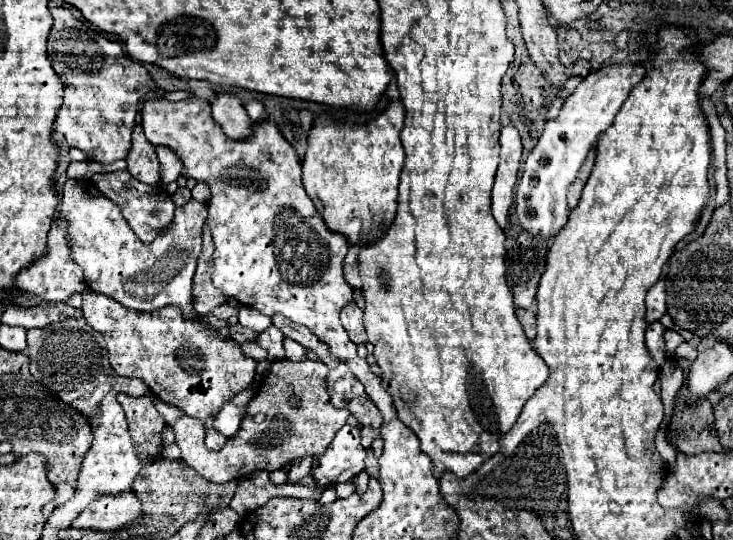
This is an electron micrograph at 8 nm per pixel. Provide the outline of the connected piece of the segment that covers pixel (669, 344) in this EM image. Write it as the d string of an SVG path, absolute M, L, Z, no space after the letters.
M665 330L665 348L667 348L669 354L671 354L681 342L683 342L683 336L681 336L679 332L675 332L675 330Z

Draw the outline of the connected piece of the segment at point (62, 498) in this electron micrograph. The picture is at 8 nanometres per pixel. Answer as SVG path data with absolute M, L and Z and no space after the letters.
M61 482L61 484L57 484L57 486L55 486L55 490L57 490L55 504L63 504L63 502L67 502L67 500L73 496L73 486L71 486L71 484Z

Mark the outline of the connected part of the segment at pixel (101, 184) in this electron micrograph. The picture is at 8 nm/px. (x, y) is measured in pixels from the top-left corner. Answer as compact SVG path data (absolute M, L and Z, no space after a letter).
M127 170L125 172L109 172L109 174L95 174L93 184L99 188L101 194L105 194L107 198L111 198L119 210L123 212L125 220L129 222L129 226L133 228L133 232L137 234L137 238L143 244L151 244L155 240L155 236L169 226L169 222L173 220L173 212L175 212L175 202L173 198L167 194L167 190L163 188L161 182L157 184L143 184L137 182Z

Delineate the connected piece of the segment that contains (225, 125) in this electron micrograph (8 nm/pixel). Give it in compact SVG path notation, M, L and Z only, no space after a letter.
M217 94L211 102L211 110L215 122L229 138L241 140L251 134L251 120L235 94Z

